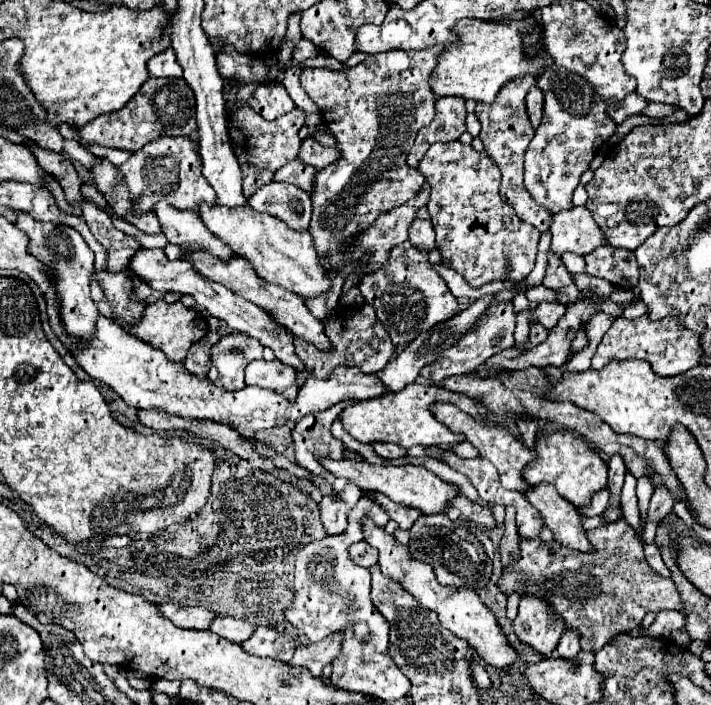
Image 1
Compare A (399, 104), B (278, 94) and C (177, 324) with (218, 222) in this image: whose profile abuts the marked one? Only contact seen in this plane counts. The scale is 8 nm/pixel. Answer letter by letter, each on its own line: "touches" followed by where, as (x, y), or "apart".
A: touches (313, 243)
B: apart
C: apart

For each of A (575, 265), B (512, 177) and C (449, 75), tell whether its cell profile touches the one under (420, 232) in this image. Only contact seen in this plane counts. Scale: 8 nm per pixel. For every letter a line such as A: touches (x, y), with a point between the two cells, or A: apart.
A: apart
B: apart
C: apart

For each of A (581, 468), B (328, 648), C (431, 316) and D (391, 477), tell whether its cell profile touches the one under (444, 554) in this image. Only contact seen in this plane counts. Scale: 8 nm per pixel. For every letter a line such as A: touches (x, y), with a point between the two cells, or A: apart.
A: apart
B: apart
C: apart
D: touches (434, 513)

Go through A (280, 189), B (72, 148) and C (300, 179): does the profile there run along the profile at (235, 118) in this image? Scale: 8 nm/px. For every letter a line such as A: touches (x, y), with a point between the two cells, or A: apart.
A: touches (259, 189)
B: apart
C: touches (282, 166)

